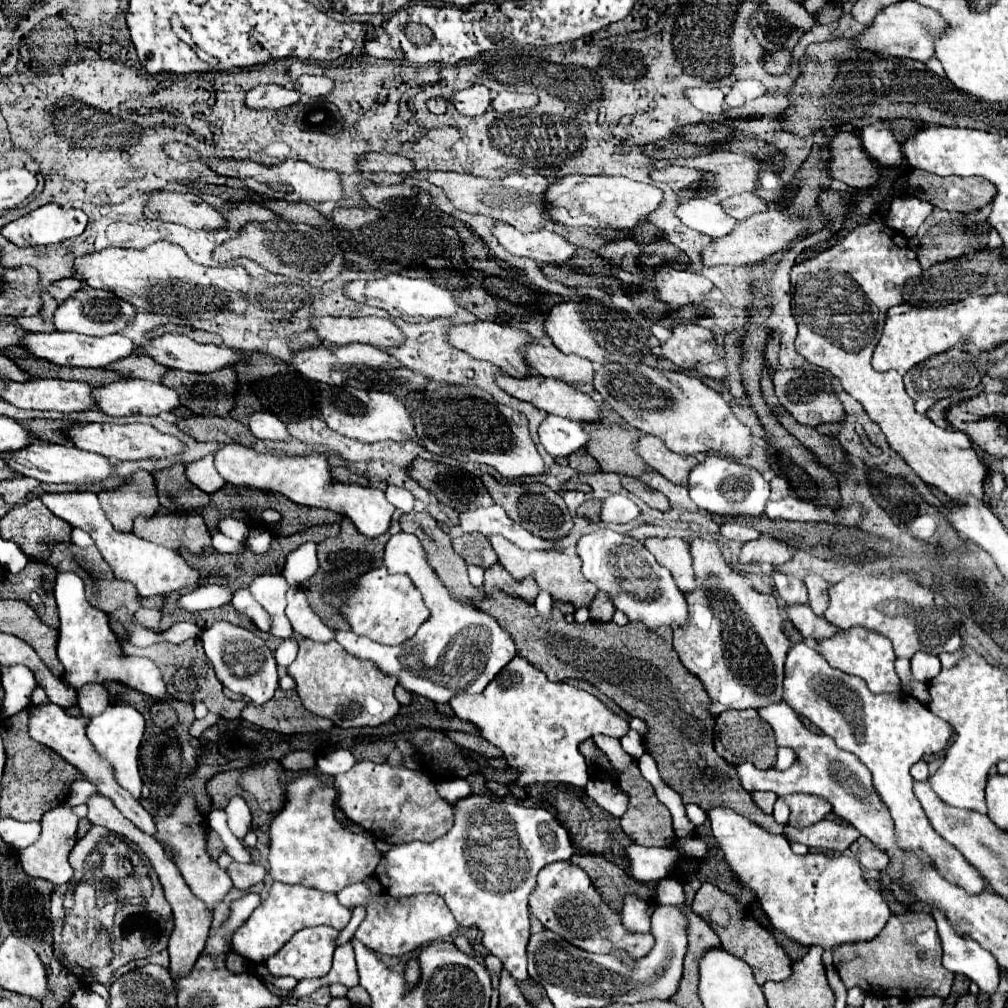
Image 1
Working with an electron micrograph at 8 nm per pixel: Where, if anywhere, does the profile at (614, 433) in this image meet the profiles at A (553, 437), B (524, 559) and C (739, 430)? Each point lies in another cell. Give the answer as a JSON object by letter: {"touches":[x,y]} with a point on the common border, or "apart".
{"A":{"touches":[587,434]},"B":"apart","C":{"touches":[625,420]}}

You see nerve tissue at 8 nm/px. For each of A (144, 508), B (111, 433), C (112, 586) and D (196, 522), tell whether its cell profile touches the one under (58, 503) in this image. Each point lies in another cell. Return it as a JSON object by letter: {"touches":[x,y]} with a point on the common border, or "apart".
{"A":{"touches":[109,519]},"B":"apart","C":{"touches":[113,571]},"D":{"touches":[154,542]}}

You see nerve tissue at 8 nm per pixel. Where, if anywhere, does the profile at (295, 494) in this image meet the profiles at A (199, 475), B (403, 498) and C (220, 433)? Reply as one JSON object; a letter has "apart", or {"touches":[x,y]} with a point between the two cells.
{"A":{"touches":[217,470]},"B":{"touches":[390,502]},"C":{"touches":[239,444]}}

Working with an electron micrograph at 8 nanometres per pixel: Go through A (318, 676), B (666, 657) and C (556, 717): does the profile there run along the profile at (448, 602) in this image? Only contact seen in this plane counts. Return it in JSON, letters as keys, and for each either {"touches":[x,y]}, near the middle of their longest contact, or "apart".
{"A":{"touches":[366,661]},"B":{"touches":[500,625]},"C":{"touches":[500,670]}}

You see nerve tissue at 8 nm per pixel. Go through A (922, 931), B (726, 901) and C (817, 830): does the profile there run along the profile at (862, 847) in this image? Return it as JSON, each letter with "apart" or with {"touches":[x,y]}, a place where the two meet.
{"A":"apart","B":"apart","C":{"touches":[853,842]}}

